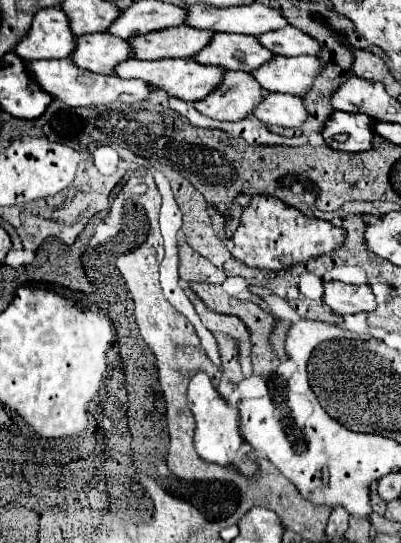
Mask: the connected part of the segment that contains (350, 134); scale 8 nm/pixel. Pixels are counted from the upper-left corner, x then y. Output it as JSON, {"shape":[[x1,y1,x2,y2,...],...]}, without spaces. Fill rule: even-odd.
{"shape":[[334,111,324,123,320,133,328,147,338,151,358,153,372,149,372,139,374,139,372,123,376,121,368,119,366,115]]}

